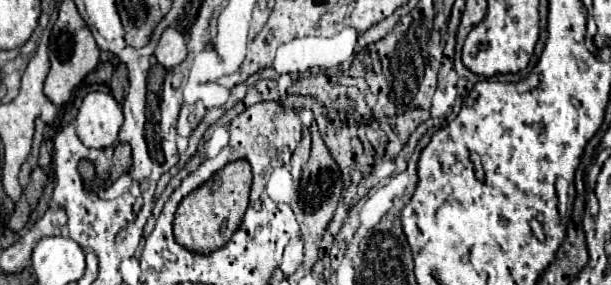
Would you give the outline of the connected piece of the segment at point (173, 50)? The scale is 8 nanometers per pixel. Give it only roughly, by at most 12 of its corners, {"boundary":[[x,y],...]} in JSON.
{"boundary":[[167,28],[157,44],[155,58],[175,68],[187,58],[183,36]]}

